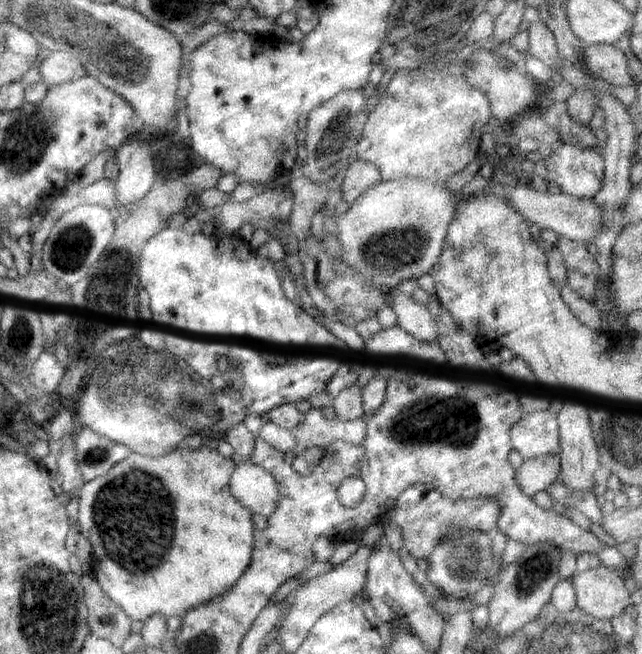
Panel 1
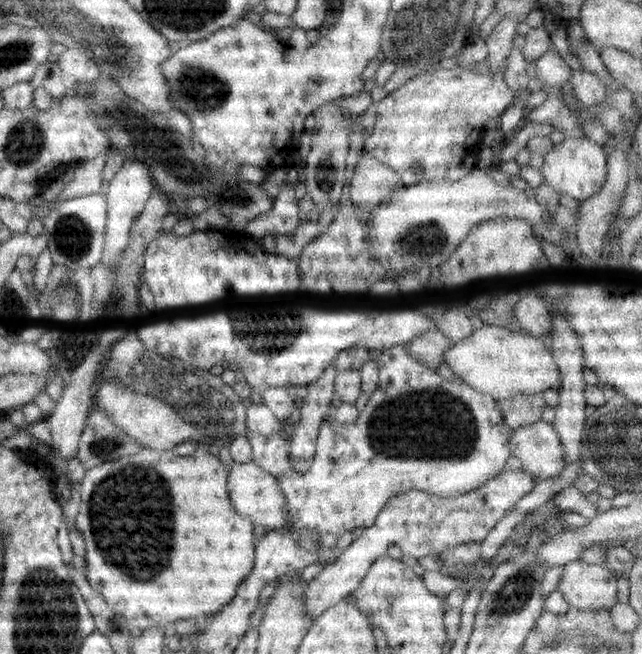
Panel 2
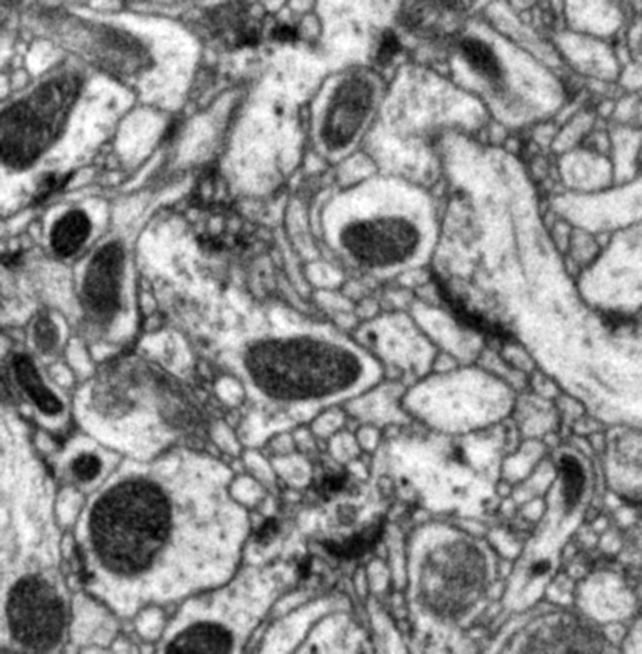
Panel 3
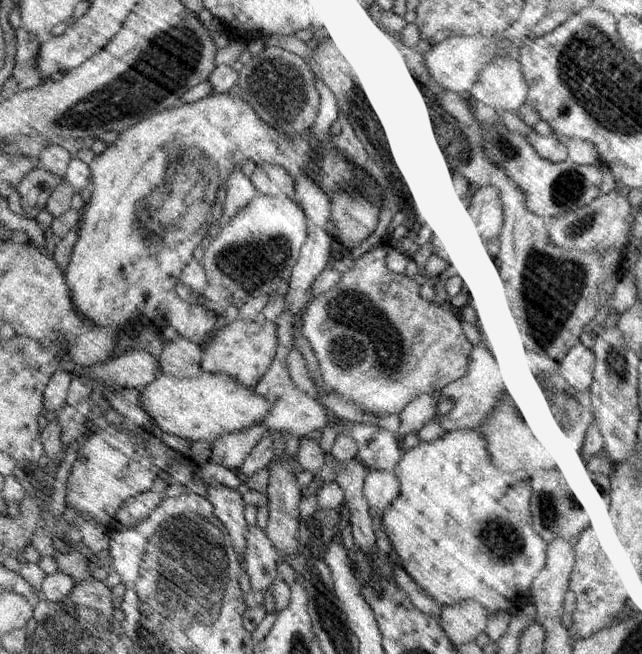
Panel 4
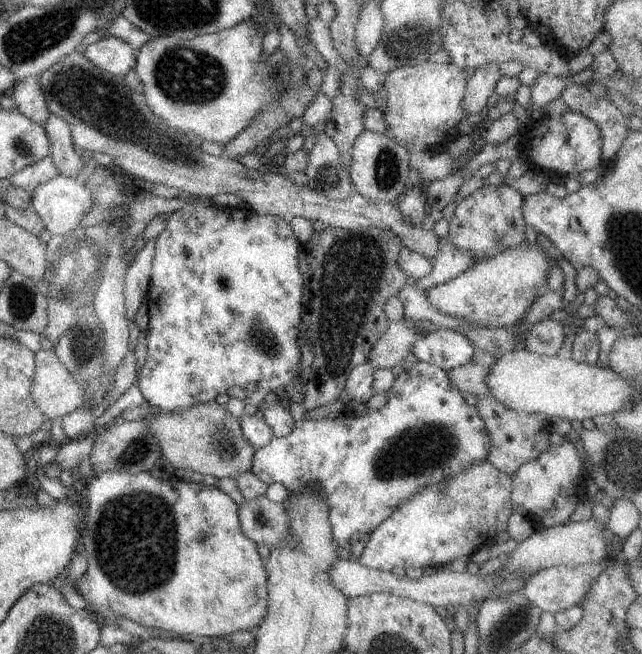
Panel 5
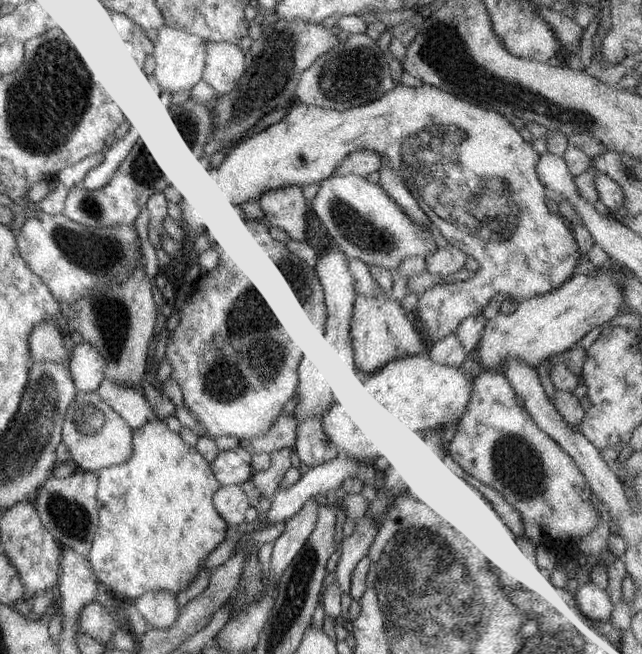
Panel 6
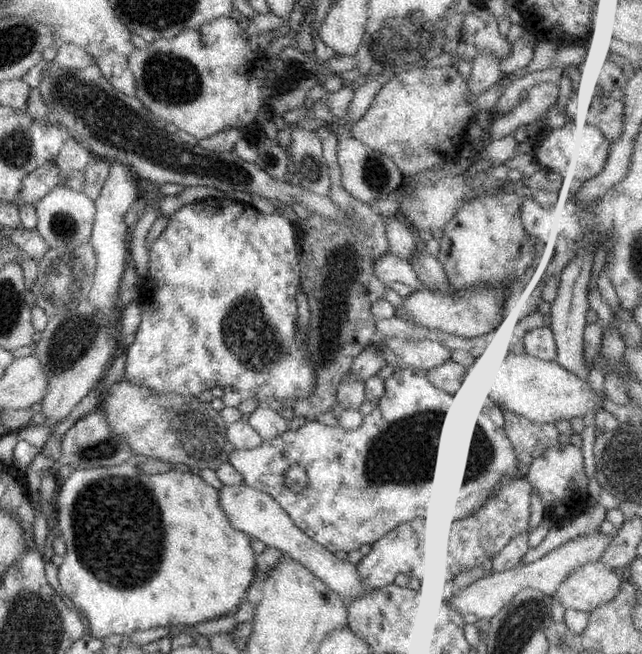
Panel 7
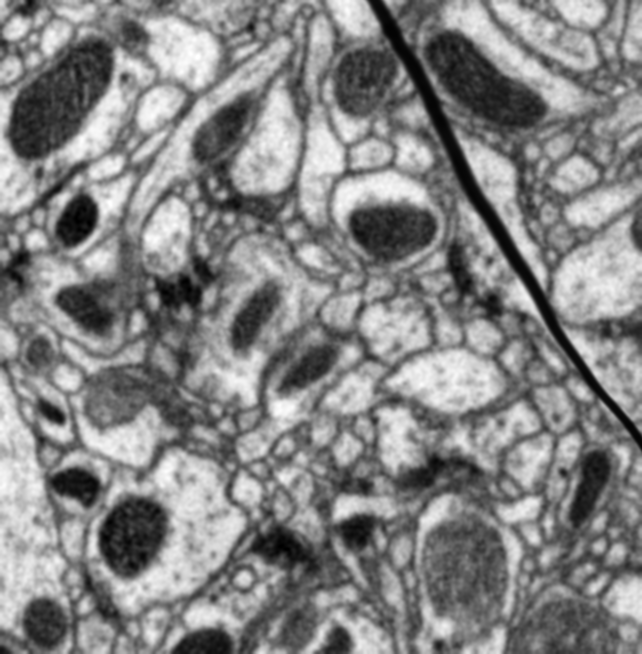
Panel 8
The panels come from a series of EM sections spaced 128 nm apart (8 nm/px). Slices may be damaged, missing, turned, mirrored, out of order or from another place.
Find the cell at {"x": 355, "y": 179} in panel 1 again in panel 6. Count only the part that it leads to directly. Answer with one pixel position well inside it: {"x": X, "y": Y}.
{"x": 365, "y": 162}

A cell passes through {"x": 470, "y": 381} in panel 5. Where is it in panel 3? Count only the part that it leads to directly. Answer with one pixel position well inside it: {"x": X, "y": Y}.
{"x": 379, "y": 407}

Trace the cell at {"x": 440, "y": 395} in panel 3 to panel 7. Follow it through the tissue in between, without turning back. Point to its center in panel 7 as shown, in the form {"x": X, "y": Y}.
{"x": 538, "y": 391}

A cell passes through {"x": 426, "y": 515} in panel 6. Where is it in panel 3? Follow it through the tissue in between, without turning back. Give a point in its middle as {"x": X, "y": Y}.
{"x": 448, "y": 575}

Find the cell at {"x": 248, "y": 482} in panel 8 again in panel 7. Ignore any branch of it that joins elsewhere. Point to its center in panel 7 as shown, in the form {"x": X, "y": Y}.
{"x": 253, "y": 512}

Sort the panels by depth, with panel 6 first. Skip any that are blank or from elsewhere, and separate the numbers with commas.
6, 4, 8, 3, 1, 2, 7, 5

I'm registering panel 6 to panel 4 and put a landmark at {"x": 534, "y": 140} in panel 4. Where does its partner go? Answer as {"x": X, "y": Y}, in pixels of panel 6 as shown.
{"x": 119, "y": 162}

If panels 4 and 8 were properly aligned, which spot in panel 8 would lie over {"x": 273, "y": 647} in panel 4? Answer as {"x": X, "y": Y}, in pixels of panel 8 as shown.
{"x": 374, "y": 644}

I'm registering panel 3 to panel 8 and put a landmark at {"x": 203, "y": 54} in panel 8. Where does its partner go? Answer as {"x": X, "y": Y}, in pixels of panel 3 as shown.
{"x": 197, "y": 64}

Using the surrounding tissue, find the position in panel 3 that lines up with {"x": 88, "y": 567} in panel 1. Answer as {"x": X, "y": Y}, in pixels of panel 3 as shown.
{"x": 79, "y": 576}

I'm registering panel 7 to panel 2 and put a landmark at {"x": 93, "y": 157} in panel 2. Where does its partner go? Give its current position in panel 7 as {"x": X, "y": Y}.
{"x": 83, "y": 152}

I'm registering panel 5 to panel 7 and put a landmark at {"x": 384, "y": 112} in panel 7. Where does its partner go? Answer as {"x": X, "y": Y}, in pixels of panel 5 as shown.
{"x": 398, "y": 104}

